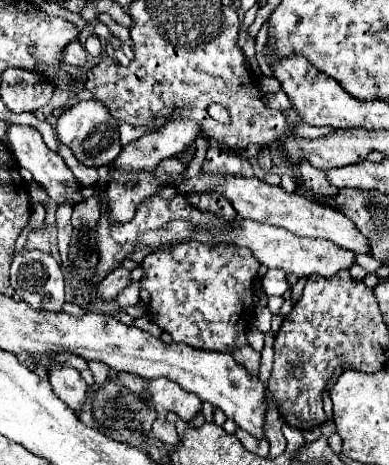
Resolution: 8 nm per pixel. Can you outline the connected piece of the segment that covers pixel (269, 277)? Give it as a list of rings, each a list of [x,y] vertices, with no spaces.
[[[270,269],[262,277],[262,289],[264,289],[264,293],[268,297],[272,297],[272,295],[284,295],[290,289],[290,285],[286,281],[286,273],[280,271],[280,269]]]

